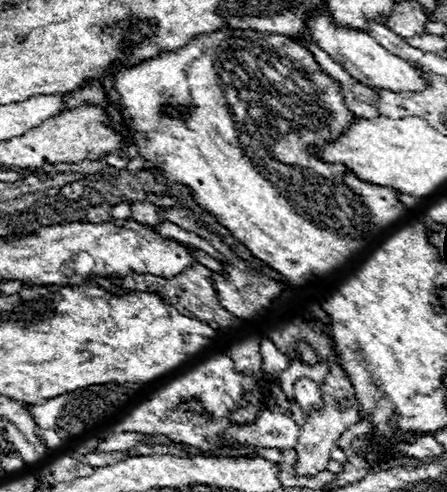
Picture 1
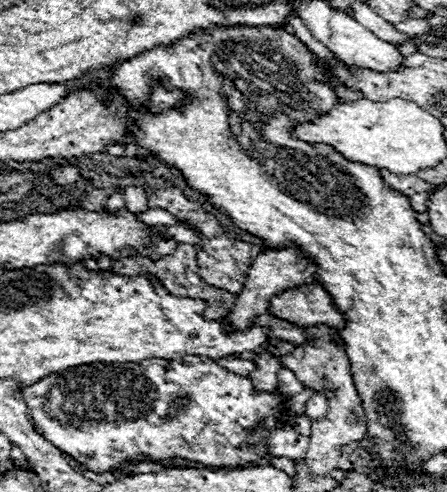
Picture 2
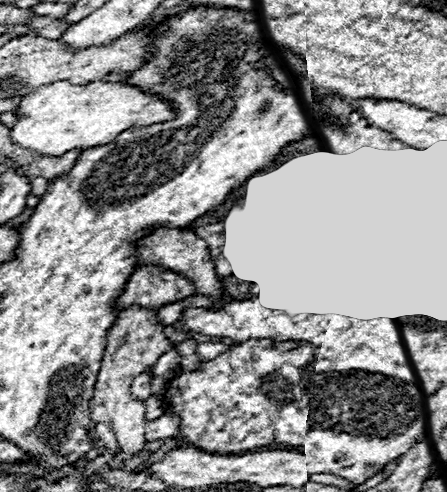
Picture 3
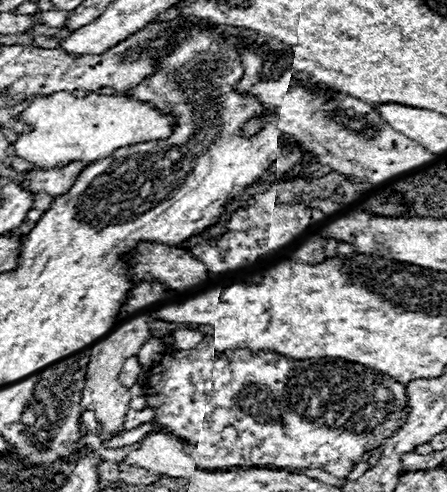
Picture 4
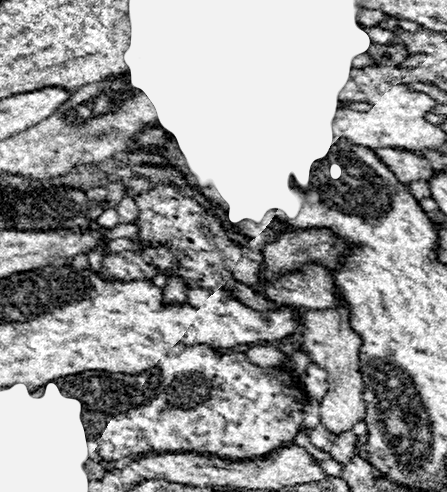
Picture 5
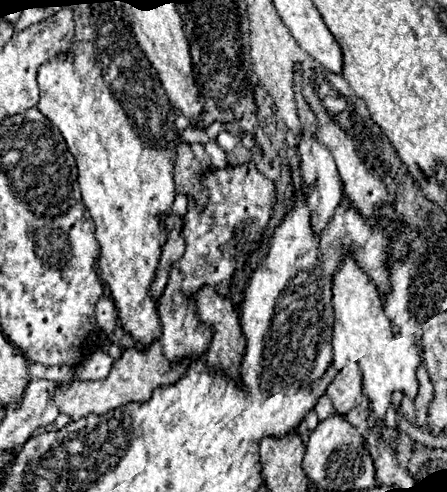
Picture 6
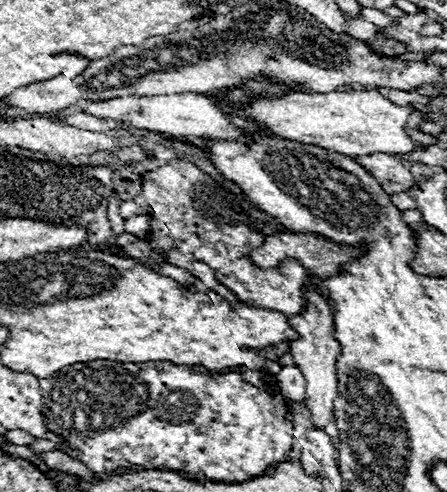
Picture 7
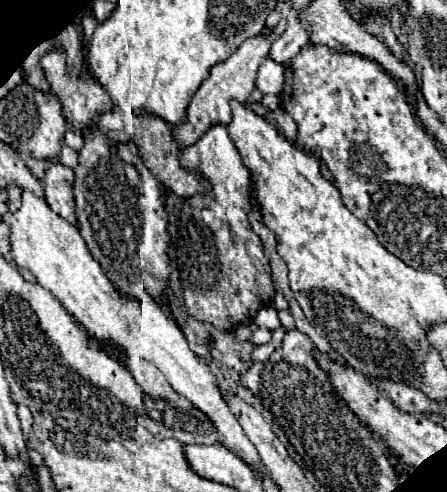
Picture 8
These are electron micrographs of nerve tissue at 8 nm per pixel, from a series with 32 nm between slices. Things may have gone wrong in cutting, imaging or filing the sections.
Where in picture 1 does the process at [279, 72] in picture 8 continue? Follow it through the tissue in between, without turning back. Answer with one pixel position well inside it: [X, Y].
[308, 394]

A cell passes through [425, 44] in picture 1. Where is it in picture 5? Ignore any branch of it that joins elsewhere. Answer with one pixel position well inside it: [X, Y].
[378, 36]

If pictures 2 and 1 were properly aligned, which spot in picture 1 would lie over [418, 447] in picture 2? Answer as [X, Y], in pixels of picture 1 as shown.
[408, 432]

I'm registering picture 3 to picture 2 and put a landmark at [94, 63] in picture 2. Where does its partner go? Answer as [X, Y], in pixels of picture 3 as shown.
[335, 82]

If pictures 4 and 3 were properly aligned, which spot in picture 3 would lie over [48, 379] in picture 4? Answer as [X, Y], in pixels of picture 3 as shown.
[58, 385]

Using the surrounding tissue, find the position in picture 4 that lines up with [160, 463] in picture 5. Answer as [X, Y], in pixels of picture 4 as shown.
[291, 480]

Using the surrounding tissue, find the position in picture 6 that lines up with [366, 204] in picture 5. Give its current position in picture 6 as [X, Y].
[276, 372]

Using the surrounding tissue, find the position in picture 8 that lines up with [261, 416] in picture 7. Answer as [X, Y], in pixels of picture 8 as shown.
[314, 95]

